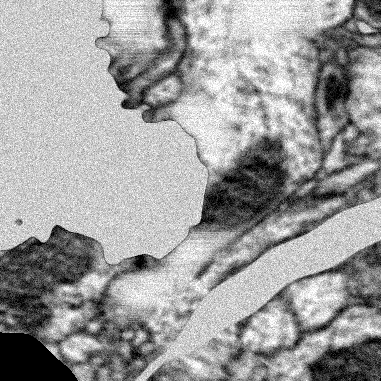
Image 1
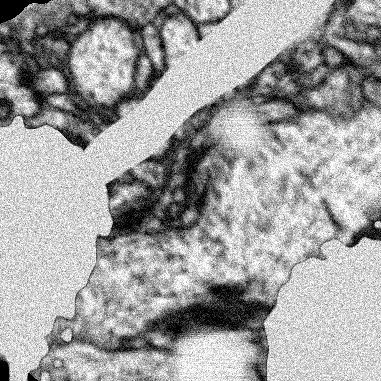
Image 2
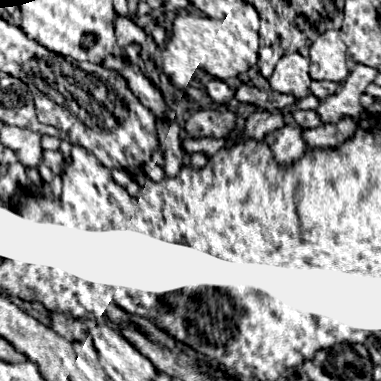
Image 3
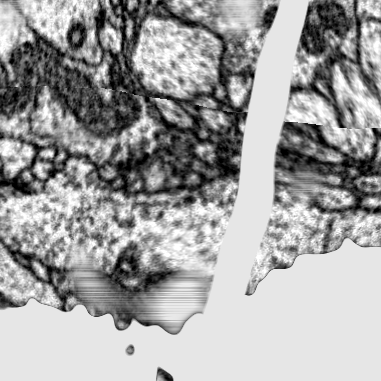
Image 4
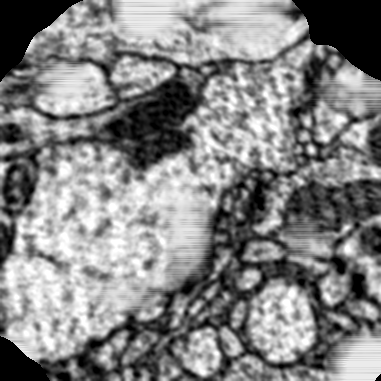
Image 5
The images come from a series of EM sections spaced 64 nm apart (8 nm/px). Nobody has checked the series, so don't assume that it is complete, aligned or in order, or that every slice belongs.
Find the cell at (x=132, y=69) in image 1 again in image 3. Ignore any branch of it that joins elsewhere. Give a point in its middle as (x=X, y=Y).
(x=308, y=119)

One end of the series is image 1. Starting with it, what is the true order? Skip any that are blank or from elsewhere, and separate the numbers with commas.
1, 3, 4, 5, 2

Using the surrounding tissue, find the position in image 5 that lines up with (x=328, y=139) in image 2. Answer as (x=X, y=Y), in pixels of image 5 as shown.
(x=94, y=314)

